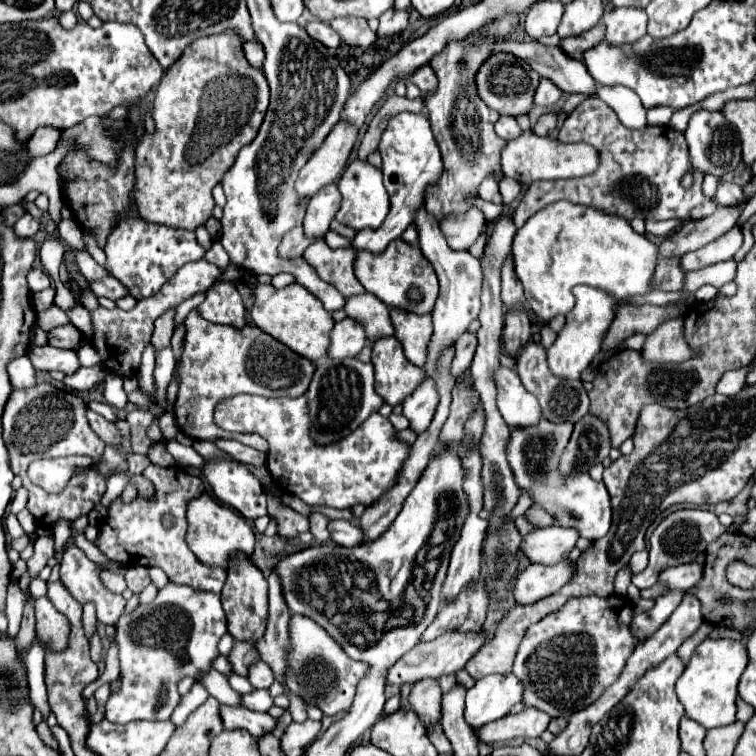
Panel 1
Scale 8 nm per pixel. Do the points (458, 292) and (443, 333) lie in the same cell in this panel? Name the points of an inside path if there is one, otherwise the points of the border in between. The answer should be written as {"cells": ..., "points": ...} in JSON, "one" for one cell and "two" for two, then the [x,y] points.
{"cells":"one","points":[[457,313]]}

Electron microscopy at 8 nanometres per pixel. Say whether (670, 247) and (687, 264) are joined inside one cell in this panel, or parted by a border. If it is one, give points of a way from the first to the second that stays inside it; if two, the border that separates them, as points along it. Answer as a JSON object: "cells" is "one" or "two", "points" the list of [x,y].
{"cells":"two","points":[[681,258],[686,254],[703,249],[706,245],[724,236],[735,226]]}

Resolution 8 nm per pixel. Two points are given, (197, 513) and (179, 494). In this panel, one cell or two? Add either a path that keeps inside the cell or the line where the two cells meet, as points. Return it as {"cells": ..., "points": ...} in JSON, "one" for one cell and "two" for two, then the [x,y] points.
{"cells":"two","points":[[208,491],[205,491],[199,498],[189,501],[189,506],[187,507],[189,526],[185,539],[195,557],[203,565],[211,566]]}

